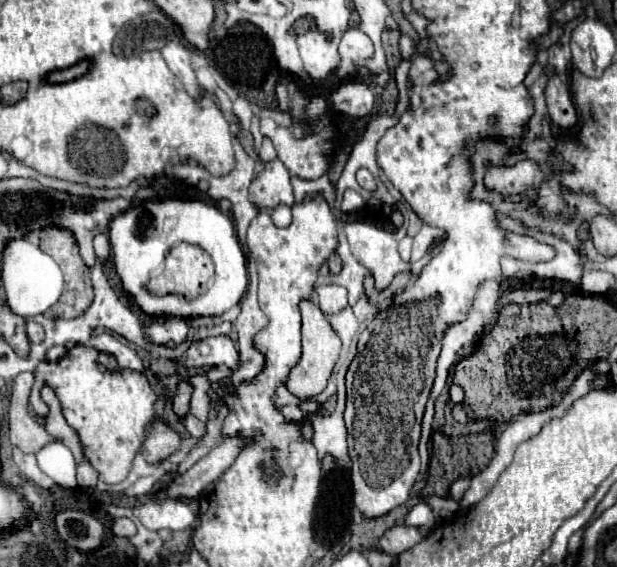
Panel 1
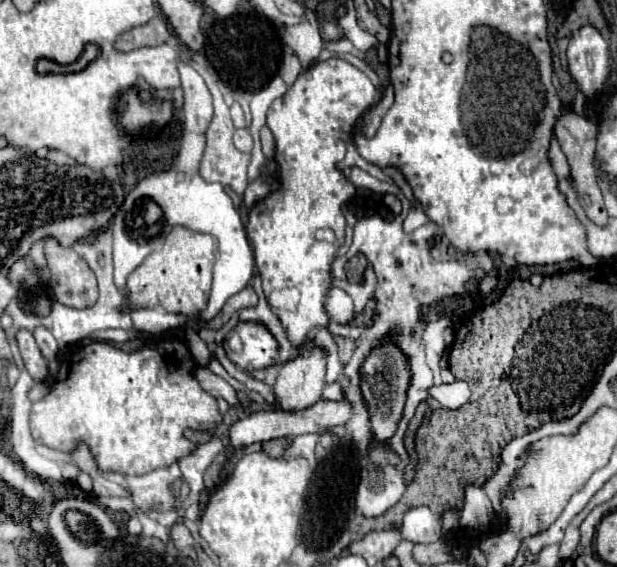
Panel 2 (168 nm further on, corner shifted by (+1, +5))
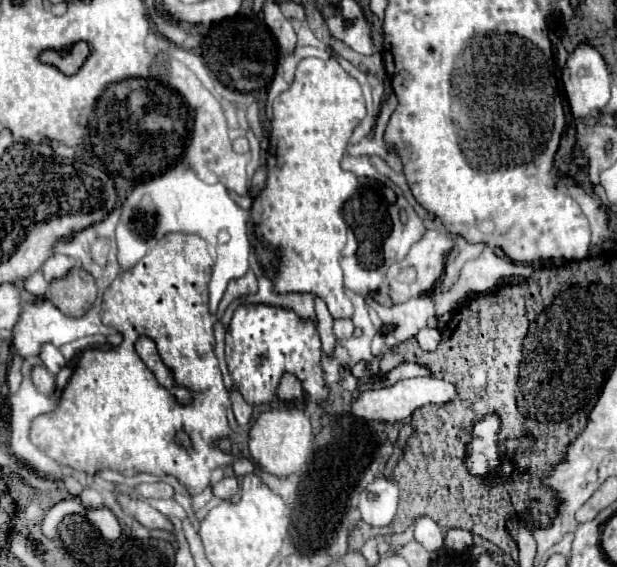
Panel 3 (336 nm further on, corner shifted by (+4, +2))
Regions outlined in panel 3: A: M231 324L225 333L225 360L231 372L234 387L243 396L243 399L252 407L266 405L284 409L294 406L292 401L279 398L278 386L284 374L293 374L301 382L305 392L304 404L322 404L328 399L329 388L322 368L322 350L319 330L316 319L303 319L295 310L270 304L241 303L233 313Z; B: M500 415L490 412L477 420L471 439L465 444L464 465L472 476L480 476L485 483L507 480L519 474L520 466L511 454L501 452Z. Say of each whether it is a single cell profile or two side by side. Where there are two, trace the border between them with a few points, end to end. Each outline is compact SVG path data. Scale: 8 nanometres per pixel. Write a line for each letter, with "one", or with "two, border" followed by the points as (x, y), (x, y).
A: one
B: one

